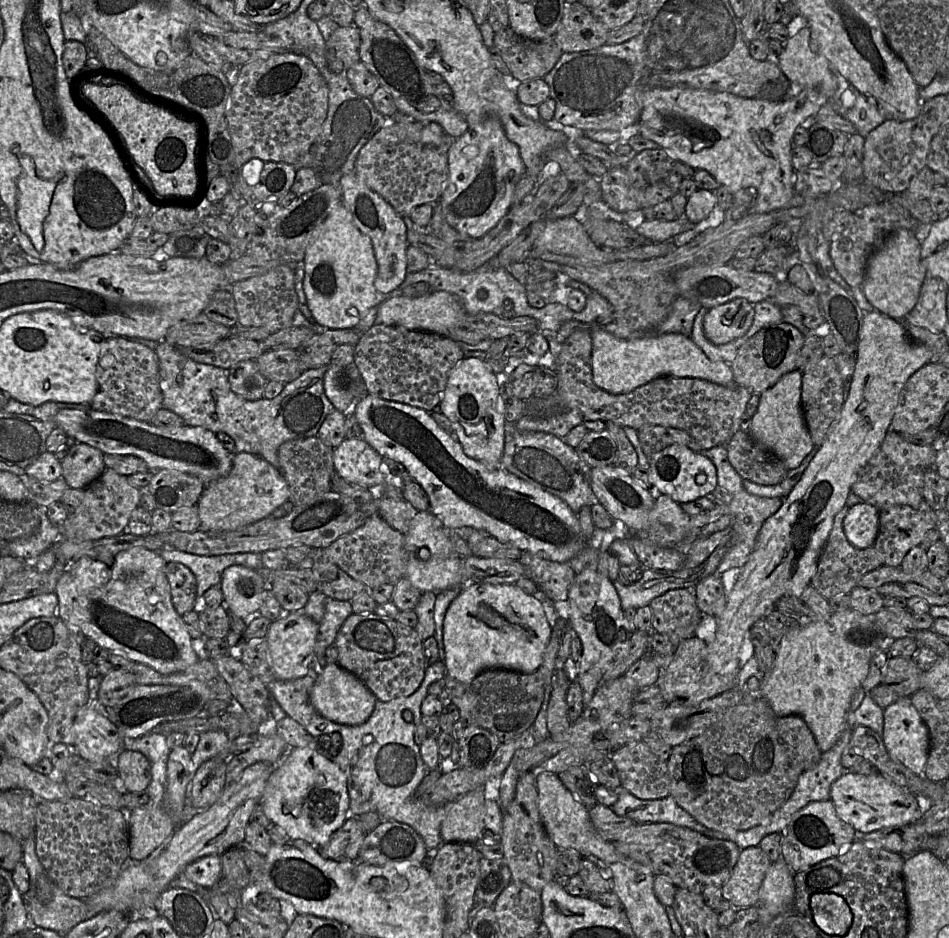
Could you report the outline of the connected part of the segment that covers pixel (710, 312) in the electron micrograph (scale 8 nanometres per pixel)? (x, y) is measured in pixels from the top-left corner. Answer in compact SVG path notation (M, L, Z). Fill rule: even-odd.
M743 298L715 306L708 309L704 316L704 335L715 345L729 343L746 334L754 315L754 305Z

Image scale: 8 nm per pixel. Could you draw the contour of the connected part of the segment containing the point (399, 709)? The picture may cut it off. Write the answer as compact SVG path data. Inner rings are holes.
M438 660L428 665L419 688L410 696L398 697L388 702L377 700L369 719L357 726L326 722L318 727L320 735L338 732L342 746L331 762L346 775L349 794L349 816L360 816L368 812L377 813L385 821L396 821L412 827L423 839L428 859L443 843L440 835L441 823L445 818L445 806L424 804L416 797L416 790L425 775L426 766L421 758L420 747L414 742L415 728L421 724L420 706L433 682L444 679L446 667Z

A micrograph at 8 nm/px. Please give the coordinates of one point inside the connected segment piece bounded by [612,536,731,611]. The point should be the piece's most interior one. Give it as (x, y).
(653, 583)

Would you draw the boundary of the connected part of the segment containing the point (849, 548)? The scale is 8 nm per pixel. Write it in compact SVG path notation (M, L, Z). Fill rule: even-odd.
M843 507L835 515L832 529L818 560L817 570L810 581L810 586L827 600L840 594L850 594L861 577L883 565L882 558L874 546L857 549L849 543L843 529L847 511L848 508Z

